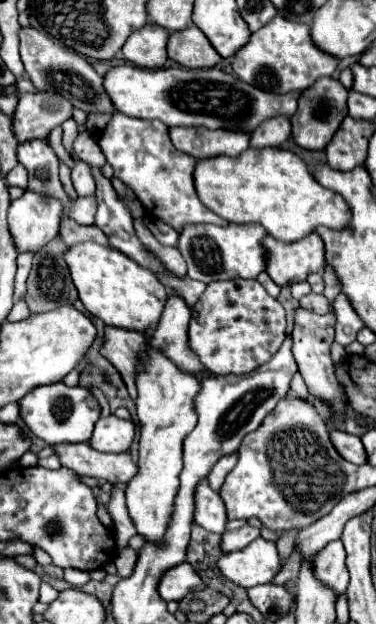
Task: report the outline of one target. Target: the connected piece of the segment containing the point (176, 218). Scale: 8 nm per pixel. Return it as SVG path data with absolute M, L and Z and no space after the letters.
M118 113L100 133L98 143L106 155L106 161L114 167L114 177L118 177L136 193L144 211L150 211L154 219L164 221L178 233L184 229L184 225L198 225L198 223L212 223L220 227L228 225L228 221L212 213L198 199L194 189L196 159L188 157L186 153L180 153L172 145L168 127L162 121L156 119L140 121Z

